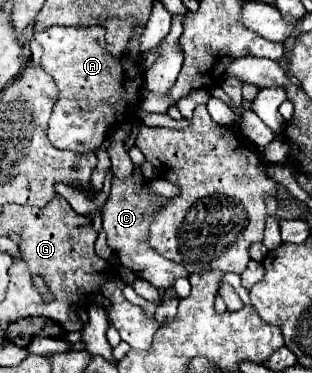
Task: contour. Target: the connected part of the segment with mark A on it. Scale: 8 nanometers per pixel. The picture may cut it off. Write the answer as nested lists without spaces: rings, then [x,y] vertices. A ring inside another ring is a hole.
[[[50,26],[44,32],[36,32],[34,38],[44,48],[42,54],[42,68],[54,78],[58,86],[58,100],[48,124],[48,138],[60,150],[74,150],[74,152],[96,152],[114,132],[118,126],[124,124],[134,116],[134,108],[140,102],[142,90],[142,68],[140,56],[112,56],[106,50],[104,42],[104,26],[90,26],[90,28],[64,28],[64,26]]]

